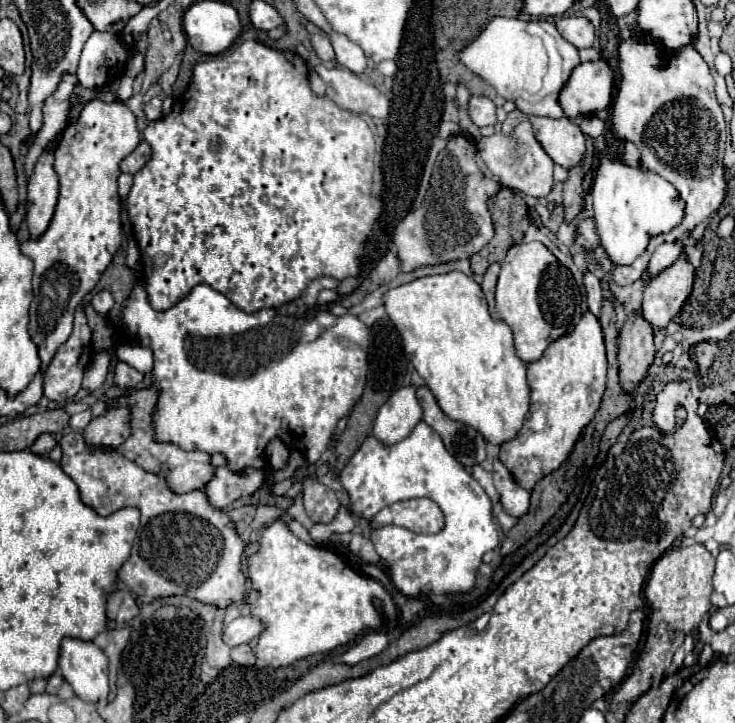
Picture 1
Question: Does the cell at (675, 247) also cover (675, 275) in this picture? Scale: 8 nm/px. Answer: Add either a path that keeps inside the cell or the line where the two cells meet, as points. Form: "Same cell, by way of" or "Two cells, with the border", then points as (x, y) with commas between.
Two cells, with the border (646, 282), (658, 276), (662, 270), (669, 268), (684, 254)

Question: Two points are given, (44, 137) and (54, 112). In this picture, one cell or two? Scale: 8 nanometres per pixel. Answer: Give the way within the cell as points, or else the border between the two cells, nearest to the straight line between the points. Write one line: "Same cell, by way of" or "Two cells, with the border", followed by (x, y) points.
Same cell, by way of (50, 125)

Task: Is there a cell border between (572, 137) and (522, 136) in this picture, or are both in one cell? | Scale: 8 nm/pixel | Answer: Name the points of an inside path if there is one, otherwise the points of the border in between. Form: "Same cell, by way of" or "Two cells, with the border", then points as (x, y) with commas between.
Two cells, with the border (500, 132), (504, 134), (511, 133), (518, 124), (521, 124), (523, 121), (530, 121), (534, 136), (542, 145), (544, 152), (552, 158), (555, 165)

